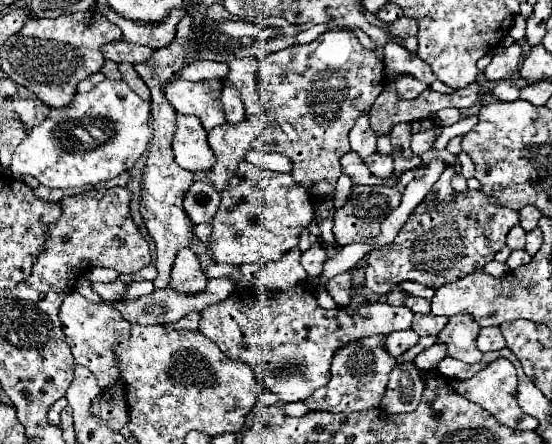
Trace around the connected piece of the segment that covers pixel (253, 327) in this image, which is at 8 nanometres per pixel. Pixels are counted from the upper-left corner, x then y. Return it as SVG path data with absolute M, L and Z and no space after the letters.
M304 281L302 285L296 285L292 289L284 289L280 293L264 293L264 289L248 287L248 289L238 289L224 301L204 309L200 313L200 325L198 331L210 337L224 355L228 355L232 361L242 361L248 363L256 379L272 391L282 403L292 403L292 401L304 401L308 399L318 387L328 383L330 377L330 363L332 357L336 355L336 349L364 339L372 335L388 335L394 331L404 331L410 329L414 313L408 307L394 307L388 303L368 303L356 309L356 313L348 313L346 309L322 309L316 301L316 289L312 283Z

